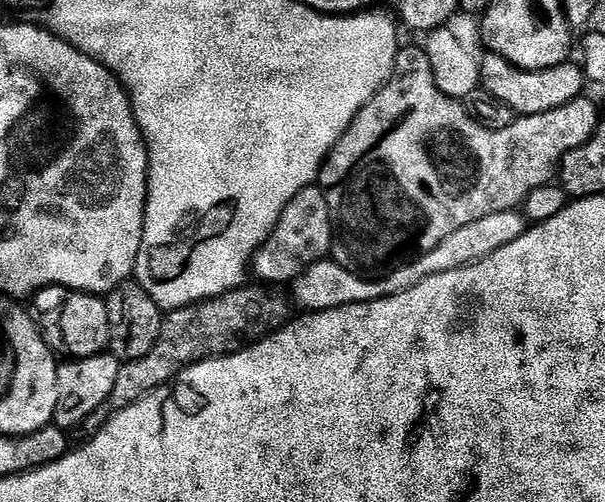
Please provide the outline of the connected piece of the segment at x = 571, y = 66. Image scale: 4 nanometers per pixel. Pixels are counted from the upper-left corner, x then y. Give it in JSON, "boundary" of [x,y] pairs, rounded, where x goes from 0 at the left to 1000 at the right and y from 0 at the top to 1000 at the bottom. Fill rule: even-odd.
{"boundary":[[[802,108],[793,114],[793,173],[825,203],[831,203],[856,233],[898,227],[937,203],[955,197],[970,175],[967,139],[954,124],[936,124],[889,143],[868,143],[853,135],[845,124],[820,108]]]}

